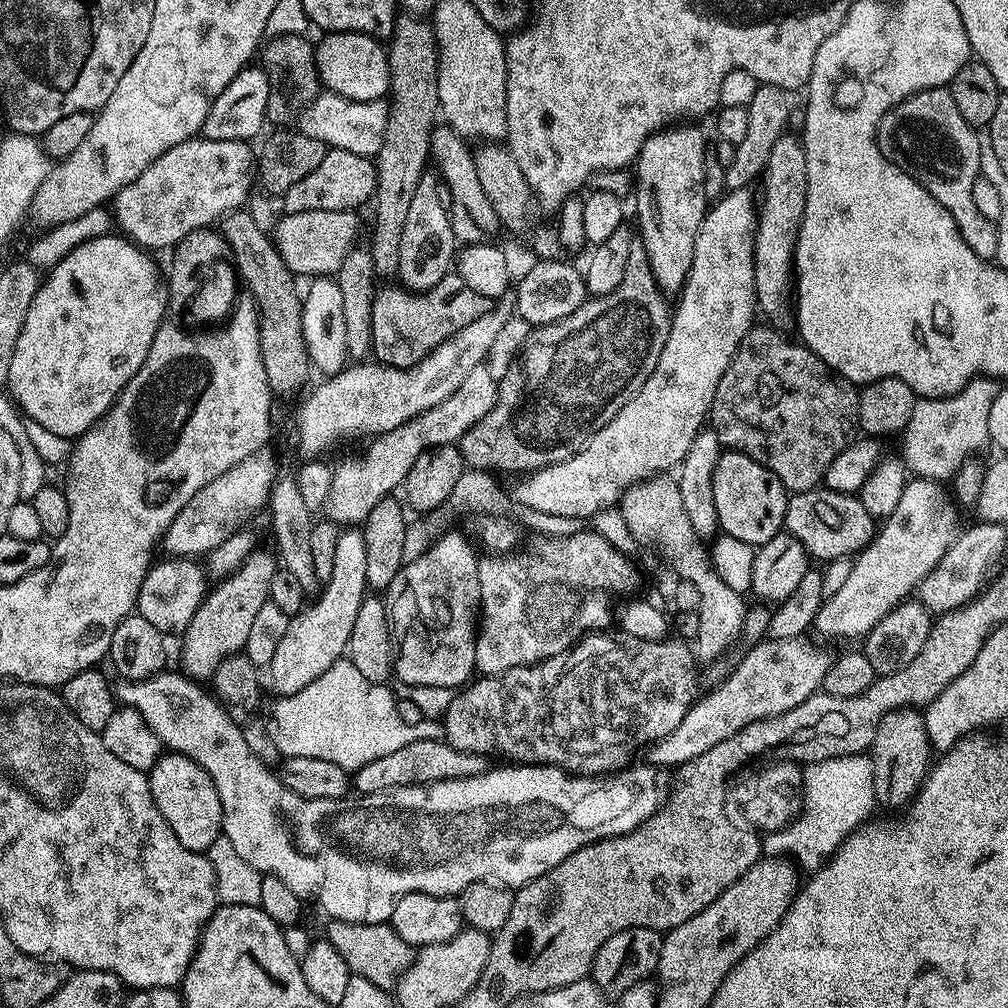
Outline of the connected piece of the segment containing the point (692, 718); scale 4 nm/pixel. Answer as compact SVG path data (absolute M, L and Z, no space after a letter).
M802 635L785 640L765 638L753 643L740 665L709 696L701 695L693 703L684 716L683 727L692 728L696 724L695 754L706 754L710 746L718 746L718 742L754 722L794 710L794 706L806 702L823 685L830 655L808 639Z

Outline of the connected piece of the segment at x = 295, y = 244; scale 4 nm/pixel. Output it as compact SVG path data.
M300 211L285 213L274 232L276 247L285 260L287 268L296 276L308 274L310 278L335 275L343 263L349 259L358 234L360 222L355 211Z

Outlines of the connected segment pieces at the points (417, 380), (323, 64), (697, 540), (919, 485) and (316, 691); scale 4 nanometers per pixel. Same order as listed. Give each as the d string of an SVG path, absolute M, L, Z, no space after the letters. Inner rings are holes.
M500 302L497 306L489 307L486 314L480 319L470 322L469 326L464 326L462 330L453 334L441 346L436 347L424 359L410 367L401 368L392 364L368 364L369 362L356 362L347 365L335 376L322 380L305 400L300 408L296 428L298 430L298 446L306 454L305 457L316 458L323 455L324 451L332 446L346 440L356 440L364 436L372 438L382 433L389 433L390 430L397 429L398 426L421 416L426 410L433 409L440 405L458 390L466 382L467 375L485 363L486 356L494 343L497 335L501 333L502 326L514 314L511 303Z
M329 32L323 38L321 44L315 45L316 69L320 72L321 85L327 91L358 102L383 100L389 95L391 68L388 53L377 37L361 32Z
M659 474L631 484L619 500L618 511L629 534L638 543L653 548L673 568L676 576L686 578L686 582L694 582L700 595L700 605L695 610L698 614L698 634L691 650L698 658L718 656L736 639L741 639L746 600L743 595L730 590L715 572L705 541L696 533L694 526L690 526L686 506L682 506L680 485L670 477L668 474Z
M913 477L904 485L902 497L898 505L888 517L883 519L871 543L857 553L852 561L851 570L840 590L836 590L832 597L825 599L816 612L814 626L826 636L838 638L863 639L890 609L905 601L911 591L917 589L922 578L932 572L934 566L942 558L942 554L952 545L960 532L958 526L957 507L949 491L939 482L924 477Z
M341 658L326 674L314 678L310 686L292 696L279 697L272 716L276 719L274 735L281 757L326 758L343 768L357 770L378 755L377 749L368 748L375 732L388 732L387 751L398 750L417 739L417 729L400 720L397 701L388 687L387 683L369 684L351 659Z

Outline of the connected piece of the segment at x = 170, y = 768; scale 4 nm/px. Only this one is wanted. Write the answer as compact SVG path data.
M169 751L161 755L146 775L150 794L178 842L195 852L207 853L208 847L222 835L224 826L224 807L210 774L196 760Z

